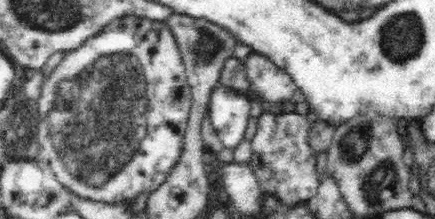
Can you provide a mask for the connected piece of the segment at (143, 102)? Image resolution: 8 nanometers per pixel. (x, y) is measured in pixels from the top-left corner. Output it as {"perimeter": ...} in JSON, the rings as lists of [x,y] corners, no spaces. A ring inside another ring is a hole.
{"perimeter":[[[127,16],[105,26],[83,48],[61,60],[41,90],[37,158],[50,161],[56,178],[77,198],[109,203],[132,200],[141,191],[153,192],[177,164],[191,97],[178,44],[166,22]]]}

